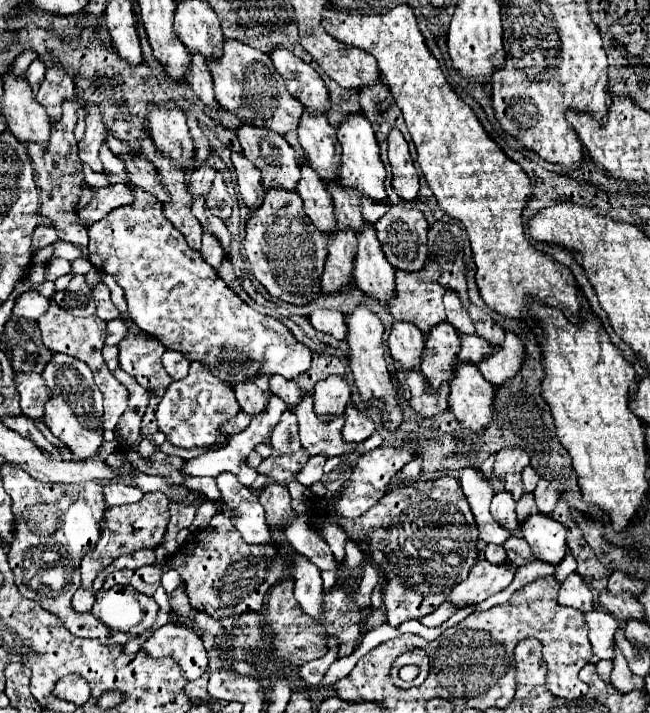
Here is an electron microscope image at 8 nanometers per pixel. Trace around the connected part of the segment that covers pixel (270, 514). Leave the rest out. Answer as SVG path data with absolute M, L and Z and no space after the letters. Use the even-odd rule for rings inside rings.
M272 483L264 487L258 499L266 509L266 521L270 521L272 527L280 529L284 523L294 519L294 511L290 507L290 493L284 485Z

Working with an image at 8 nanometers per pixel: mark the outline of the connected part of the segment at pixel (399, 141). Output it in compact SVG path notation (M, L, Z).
M392 129L388 135L388 159L392 167L392 187L404 201L418 199L418 173L412 163L408 143L404 141L398 129Z

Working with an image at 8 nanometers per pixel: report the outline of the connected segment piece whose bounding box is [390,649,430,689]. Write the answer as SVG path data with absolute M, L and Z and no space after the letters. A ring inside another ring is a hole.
M412 649L412 651L408 651L408 653L400 655L400 657L394 661L390 675L392 675L392 681L394 681L398 687L402 687L402 689L408 689L408 687L422 685L422 683L426 681L426 677L428 677L428 671L430 671L430 661L428 661L428 655L426 655L426 651L422 651L422 649ZM410 663L420 667L420 675L418 675L414 681L406 683L406 681L402 681L402 679L398 677L398 669L400 669L402 665L410 665Z

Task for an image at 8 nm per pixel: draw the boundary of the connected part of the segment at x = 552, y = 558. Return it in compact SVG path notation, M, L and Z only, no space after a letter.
M532 515L522 523L522 537L532 549L534 559L558 565L568 553L566 529L548 515Z

